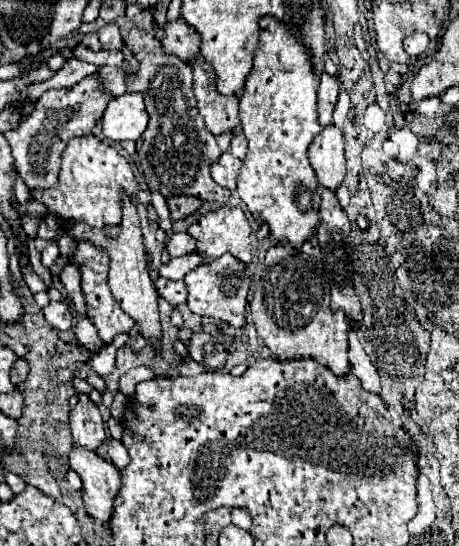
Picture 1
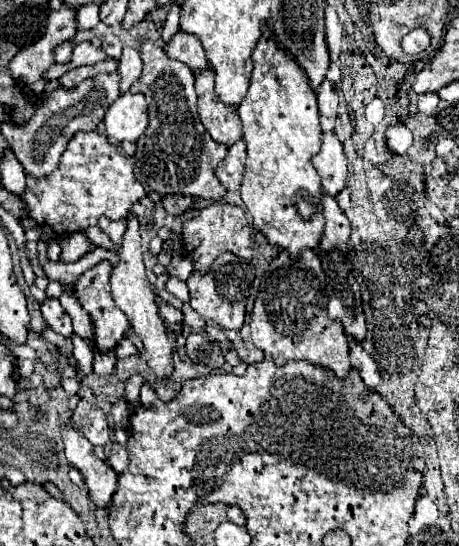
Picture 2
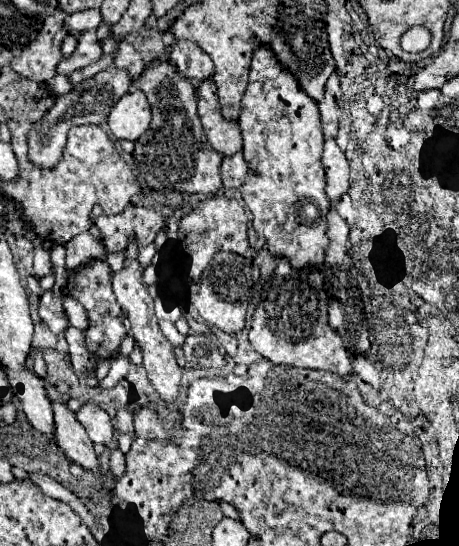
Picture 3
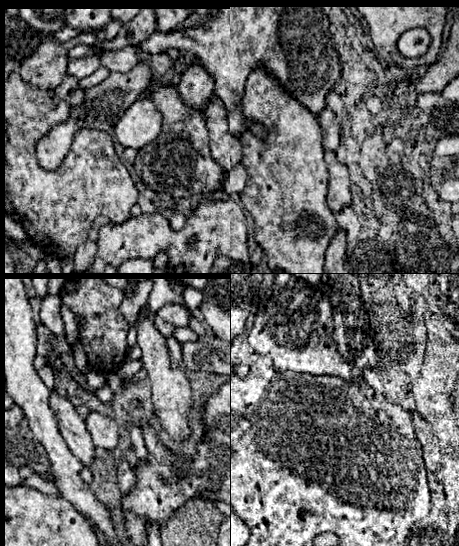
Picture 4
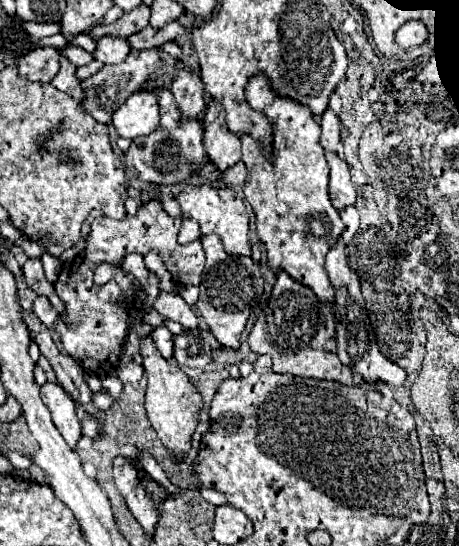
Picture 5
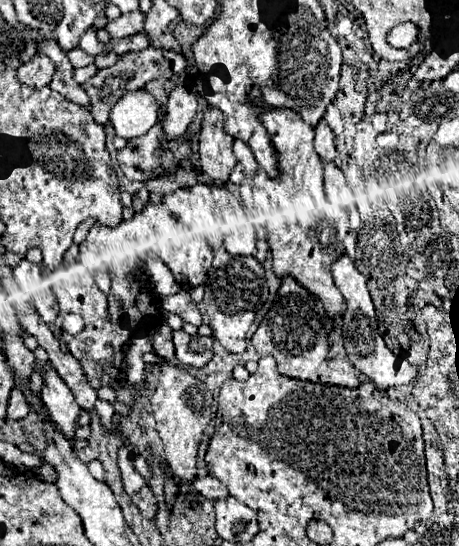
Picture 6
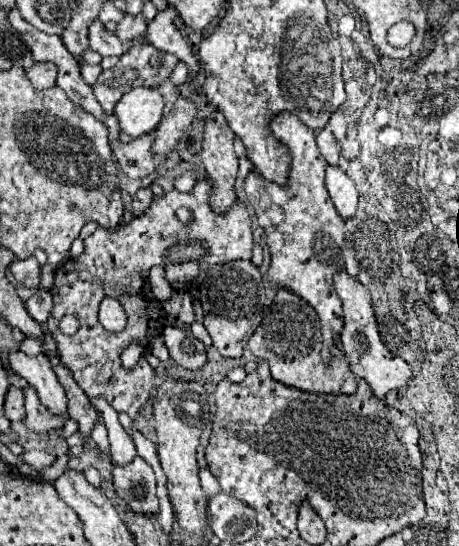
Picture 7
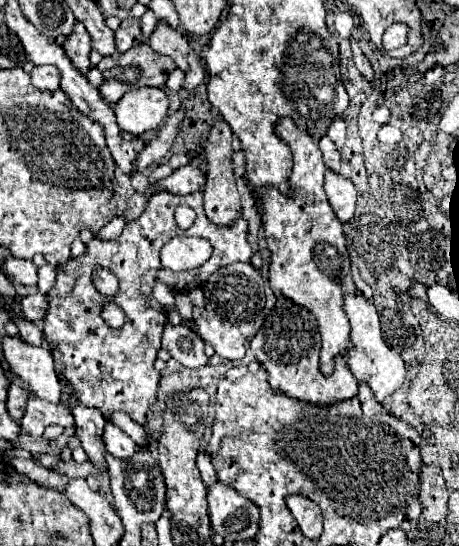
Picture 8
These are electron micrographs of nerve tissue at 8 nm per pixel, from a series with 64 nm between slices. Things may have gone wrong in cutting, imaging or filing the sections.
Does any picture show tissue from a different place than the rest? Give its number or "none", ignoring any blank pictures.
none

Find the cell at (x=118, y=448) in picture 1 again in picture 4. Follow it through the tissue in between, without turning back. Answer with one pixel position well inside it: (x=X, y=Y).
(x=126, y=479)

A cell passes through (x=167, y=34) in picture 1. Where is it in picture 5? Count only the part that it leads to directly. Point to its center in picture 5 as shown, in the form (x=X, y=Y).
(x=188, y=91)

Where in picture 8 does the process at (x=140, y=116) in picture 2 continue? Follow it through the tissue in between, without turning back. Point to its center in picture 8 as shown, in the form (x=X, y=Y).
(x=141, y=111)

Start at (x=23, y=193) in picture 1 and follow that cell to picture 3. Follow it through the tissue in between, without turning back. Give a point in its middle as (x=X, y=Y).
(x=0, y=156)

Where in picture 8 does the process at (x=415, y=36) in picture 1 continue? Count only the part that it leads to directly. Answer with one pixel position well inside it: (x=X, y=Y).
(x=394, y=37)

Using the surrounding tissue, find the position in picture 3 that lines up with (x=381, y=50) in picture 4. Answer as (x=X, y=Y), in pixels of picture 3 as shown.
(x=381, y=44)

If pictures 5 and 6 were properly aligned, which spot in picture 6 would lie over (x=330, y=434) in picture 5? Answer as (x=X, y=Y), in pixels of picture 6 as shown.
(x=334, y=432)

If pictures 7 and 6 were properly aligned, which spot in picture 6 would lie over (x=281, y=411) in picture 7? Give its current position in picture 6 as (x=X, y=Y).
(x=285, y=409)

